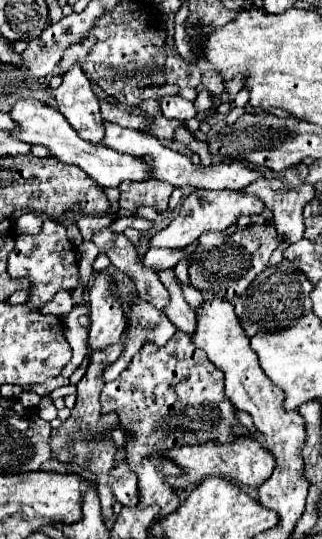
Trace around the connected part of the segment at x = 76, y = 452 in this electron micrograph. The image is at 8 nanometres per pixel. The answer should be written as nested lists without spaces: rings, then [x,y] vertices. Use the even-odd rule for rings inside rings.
[[[125,334],[123,338],[105,348],[105,352],[93,352],[91,354],[91,364],[87,368],[87,374],[83,376],[83,380],[77,384],[77,404],[75,408],[71,410],[71,416],[61,424],[61,428],[57,430],[51,430],[51,448],[53,448],[53,454],[57,454],[59,460],[71,460],[79,466],[85,466],[89,468],[93,474],[97,474],[97,480],[99,480],[99,500],[101,500],[101,512],[103,512],[103,518],[107,520],[111,514],[113,514],[113,492],[111,492],[111,468],[113,468],[113,456],[115,456],[115,446],[113,446],[113,440],[111,440],[111,428],[115,428],[119,424],[117,420],[117,414],[101,414],[101,404],[99,404],[99,394],[101,394],[101,388],[103,388],[103,370],[113,364],[121,352],[123,352],[123,344],[125,344]],[[89,432],[89,434],[97,434],[101,436],[99,442],[87,442],[83,440],[81,436]]]

